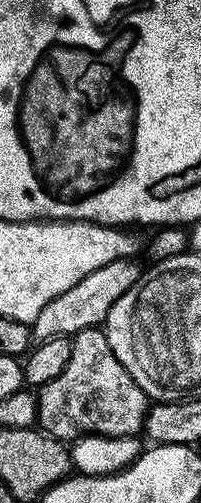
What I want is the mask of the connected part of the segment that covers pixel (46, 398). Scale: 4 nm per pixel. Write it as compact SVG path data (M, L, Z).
M102 327L79 328L71 340L72 356L64 372L38 389L38 427L64 442L74 442L80 436L98 434L101 436L139 436L143 432L143 422L147 419L149 398L141 386L127 372L113 354L107 341L107 333Z

